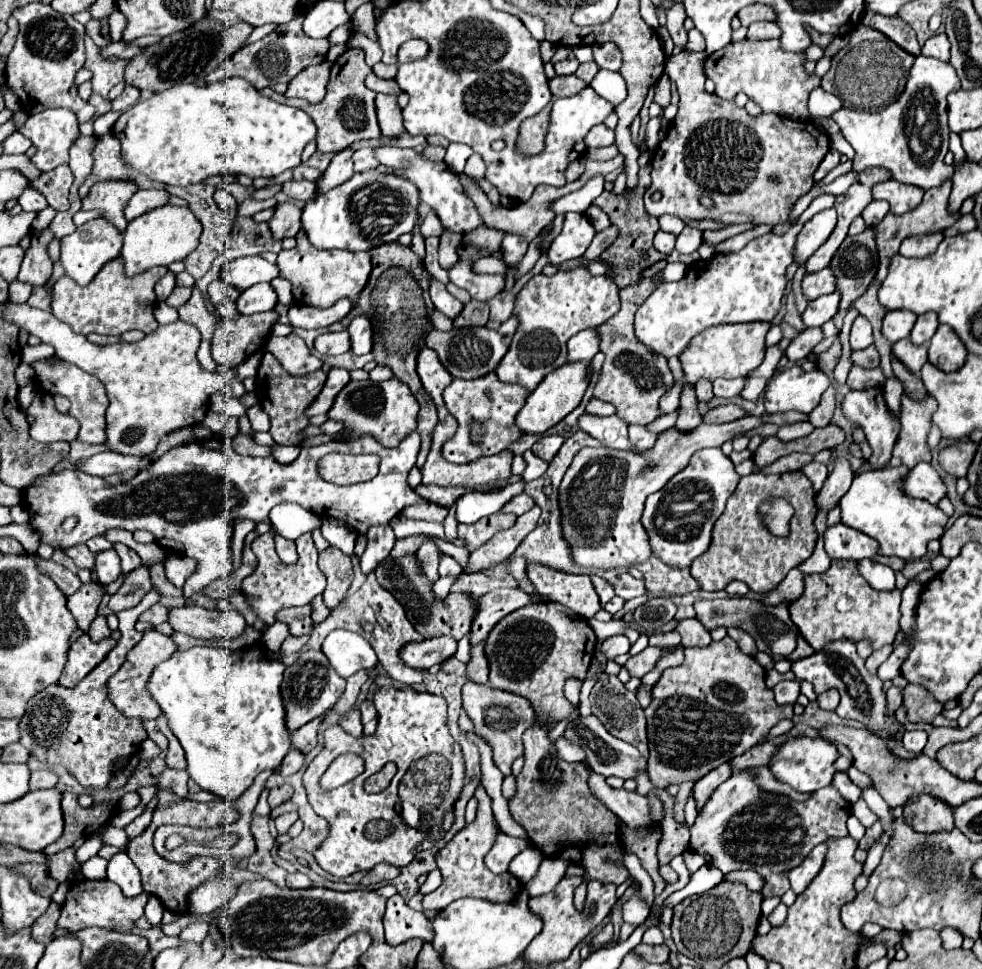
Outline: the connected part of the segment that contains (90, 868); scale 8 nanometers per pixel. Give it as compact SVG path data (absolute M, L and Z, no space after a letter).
M96 855L80 867L80 873L86 879L106 879L106 865L108 865L108 861L102 859L100 855Z

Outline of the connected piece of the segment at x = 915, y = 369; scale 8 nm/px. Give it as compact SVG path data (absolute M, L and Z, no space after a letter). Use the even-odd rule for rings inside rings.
M900 339L892 345L892 351L914 375L920 375L922 365L928 361L928 345L914 345L910 339Z

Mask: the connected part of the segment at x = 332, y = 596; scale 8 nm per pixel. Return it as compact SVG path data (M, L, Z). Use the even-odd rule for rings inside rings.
M328 547L318 555L318 567L326 575L328 583L324 589L324 603L330 611L334 611L346 597L346 591L354 579L350 557L346 557L340 549Z

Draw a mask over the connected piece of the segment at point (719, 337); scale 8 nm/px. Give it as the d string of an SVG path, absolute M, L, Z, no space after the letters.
M744 323L744 325L716 325L712 329L704 329L704 333L698 333L692 339L692 345L680 353L680 363L684 377L682 381L674 381L674 387L664 393L660 399L660 409L662 413L672 413L680 405L680 393L686 385L696 385L700 379L714 381L718 377L724 379L734 379L734 377L744 377L750 371L754 371L762 361L764 361L764 339L770 329L770 323Z

